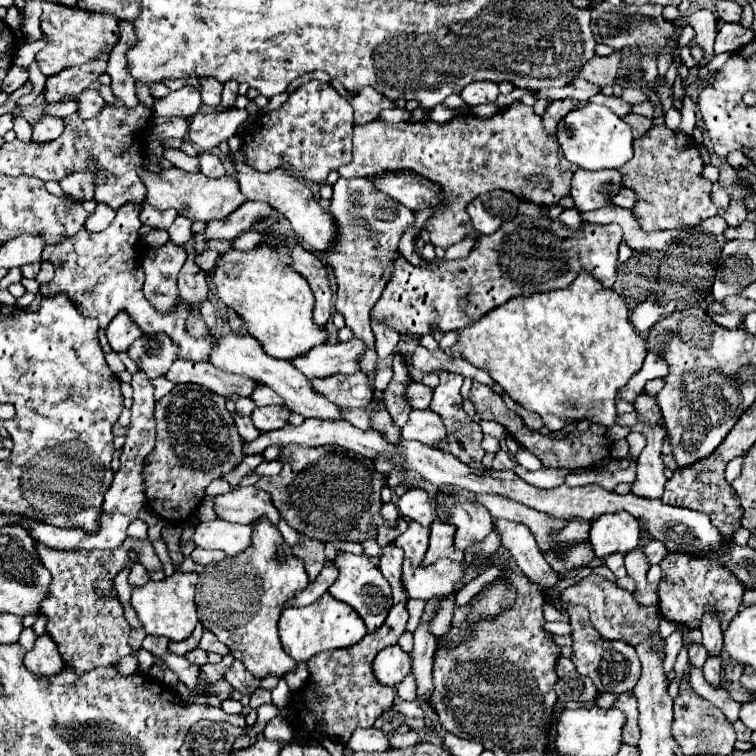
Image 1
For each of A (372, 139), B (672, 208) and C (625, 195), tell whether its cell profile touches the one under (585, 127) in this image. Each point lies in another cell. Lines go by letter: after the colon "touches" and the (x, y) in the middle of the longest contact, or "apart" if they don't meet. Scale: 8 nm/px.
A: touches (564, 154)
B: touches (630, 158)
C: apart

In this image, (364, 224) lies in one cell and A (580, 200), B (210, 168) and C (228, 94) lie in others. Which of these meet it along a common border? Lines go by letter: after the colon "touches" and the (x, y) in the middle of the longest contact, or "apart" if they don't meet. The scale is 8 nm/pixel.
A: apart
B: apart
C: apart

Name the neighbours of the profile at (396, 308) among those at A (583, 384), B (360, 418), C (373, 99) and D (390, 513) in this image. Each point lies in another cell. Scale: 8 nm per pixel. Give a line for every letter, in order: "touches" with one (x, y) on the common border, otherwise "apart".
A: touches (538, 293)
B: apart
C: apart
D: apart

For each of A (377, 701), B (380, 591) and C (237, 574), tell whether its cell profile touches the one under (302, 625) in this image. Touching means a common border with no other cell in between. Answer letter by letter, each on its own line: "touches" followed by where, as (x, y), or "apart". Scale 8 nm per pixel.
A: touches (338, 648)
B: touches (351, 608)
C: touches (280, 640)

